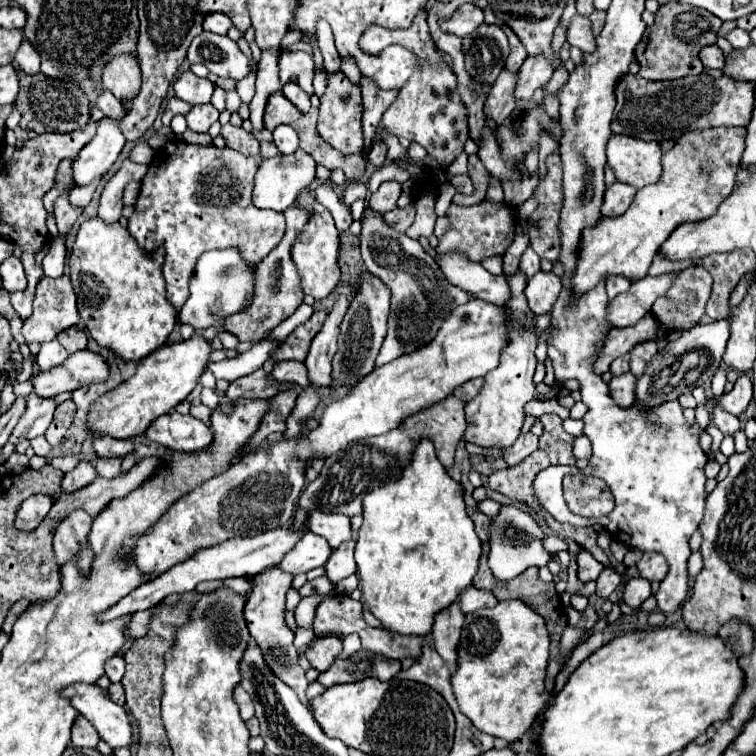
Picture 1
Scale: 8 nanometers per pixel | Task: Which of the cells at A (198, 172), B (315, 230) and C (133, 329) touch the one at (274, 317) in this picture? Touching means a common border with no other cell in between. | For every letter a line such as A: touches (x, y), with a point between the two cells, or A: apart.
A: touches (279, 240)
B: touches (293, 260)
C: apart

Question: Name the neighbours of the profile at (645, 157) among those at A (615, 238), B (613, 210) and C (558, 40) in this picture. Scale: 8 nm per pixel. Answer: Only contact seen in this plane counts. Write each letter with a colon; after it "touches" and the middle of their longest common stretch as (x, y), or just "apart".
A: touches (659, 176)
B: touches (627, 183)
C: apart

